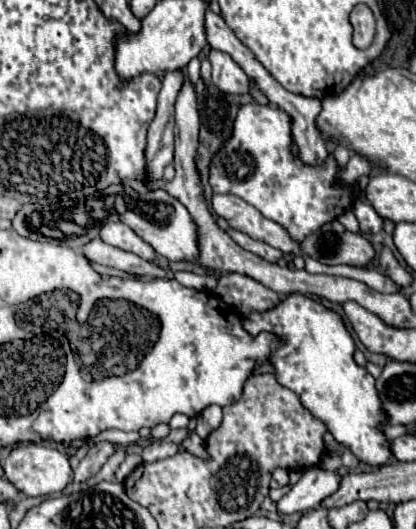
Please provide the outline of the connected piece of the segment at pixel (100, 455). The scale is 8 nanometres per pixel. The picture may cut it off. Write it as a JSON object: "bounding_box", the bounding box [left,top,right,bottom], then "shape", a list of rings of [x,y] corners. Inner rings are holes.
{"bounding_box":[74,442,116,482],"shape":[[[98,442],[98,444],[86,454],[86,458],[80,460],[80,466],[74,470],[74,480],[76,480],[76,482],[82,482],[82,480],[88,480],[90,476],[94,476],[94,474],[102,468],[102,464],[104,464],[114,452],[116,452],[114,444],[110,444],[110,442]]]}

